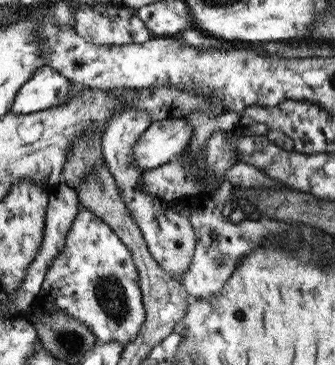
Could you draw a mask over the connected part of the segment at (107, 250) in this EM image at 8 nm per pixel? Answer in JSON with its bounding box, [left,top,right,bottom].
[40,210,146,345]

